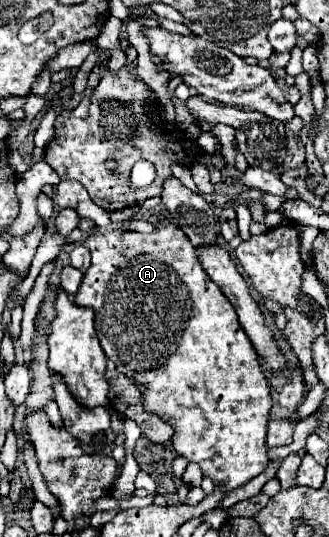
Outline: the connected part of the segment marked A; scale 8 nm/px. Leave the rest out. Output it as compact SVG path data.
M166 224L166 226L158 226L158 230L154 234L140 234L140 232L108 232L108 234L92 234L84 240L84 246L90 250L91 264L90 268L84 274L82 286L78 290L78 294L74 296L74 302L78 306L88 306L94 308L96 312L96 332L100 338L100 344L106 352L106 356L116 364L116 370L126 374L128 378L134 380L134 384L138 384L142 388L144 384L144 402L146 408L152 410L154 414L158 414L160 418L166 418L172 426L174 426L174 436L172 436L172 444L174 450L184 456L190 462L196 462L200 466L200 470L210 476L216 484L226 484L226 490L234 490L242 484L246 484L248 480L252 480L254 476L262 474L268 466L268 446L266 446L266 426L268 426L268 412L272 408L272 398L270 398L270 388L268 388L268 380L260 368L258 362L258 354L252 346L252 342L248 340L246 332L242 330L236 310L230 304L230 300L224 296L224 292L210 280L210 276L204 272L204 268L198 262L196 250L194 246L190 246L190 242L186 242L186 234L182 234L182 230L178 230L178 226L174 224Z

